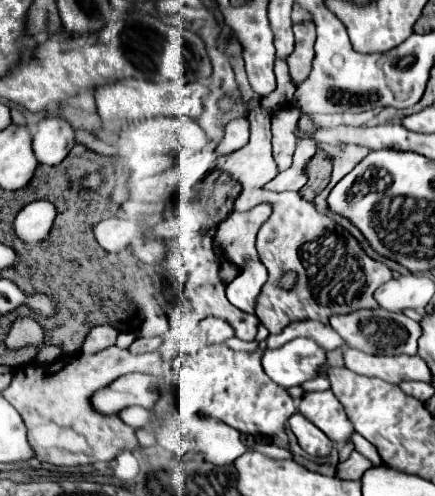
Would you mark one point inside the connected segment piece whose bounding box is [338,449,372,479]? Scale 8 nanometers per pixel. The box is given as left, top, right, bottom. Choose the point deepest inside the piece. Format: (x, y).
(356, 464)

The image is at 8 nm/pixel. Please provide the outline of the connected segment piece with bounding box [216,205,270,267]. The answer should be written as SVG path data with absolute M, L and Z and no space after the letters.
M258 205L244 213L232 213L224 223L218 225L216 239L224 245L226 257L242 267L246 257L258 259L254 249L254 237L260 225L270 217L270 205Z

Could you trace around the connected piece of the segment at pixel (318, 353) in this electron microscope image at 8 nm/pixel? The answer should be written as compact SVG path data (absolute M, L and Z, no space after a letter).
M298 339L278 349L266 349L262 367L274 383L290 389L318 377L320 369L328 365L326 353L316 341Z

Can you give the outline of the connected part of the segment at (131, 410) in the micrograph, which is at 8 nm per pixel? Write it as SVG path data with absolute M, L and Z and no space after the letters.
M132 405L132 407L122 409L122 421L124 421L126 425L136 427L136 429L144 427L144 425L148 423L148 419L150 419L150 411L146 411L144 407L136 407L136 405Z

